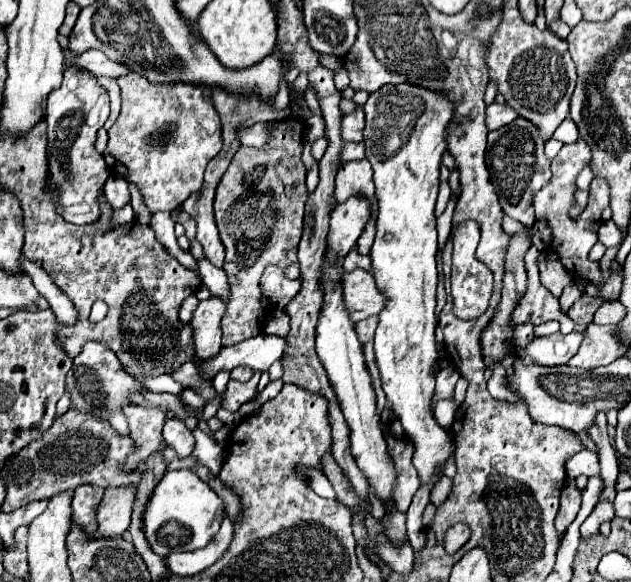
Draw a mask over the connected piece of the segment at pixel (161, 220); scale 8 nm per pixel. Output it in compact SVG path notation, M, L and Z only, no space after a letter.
M157 212L152 215L150 226L155 232L157 240L174 256L178 258L186 268L198 272L196 260L190 252L184 252L178 248L176 244L176 236L174 236L174 218L170 216L170 212Z

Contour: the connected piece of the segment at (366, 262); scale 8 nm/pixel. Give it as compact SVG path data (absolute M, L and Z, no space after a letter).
M350 250L348 256L342 260L342 268L344 272L350 272L350 270L356 270L356 268L364 268L364 270L370 270L370 256L362 256L358 254L358 250Z

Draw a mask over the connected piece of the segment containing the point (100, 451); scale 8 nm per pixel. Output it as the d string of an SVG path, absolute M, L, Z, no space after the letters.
M70 408L66 414L54 420L40 440L34 440L28 444L28 448L22 448L16 456L10 456L8 464L4 464L4 512L14 512L32 500L50 498L58 490L76 488L78 484L96 484L102 488L136 484L146 468L146 462L142 462L130 474L120 470L126 456L134 450L132 440L120 436L106 420L96 420L96 416Z

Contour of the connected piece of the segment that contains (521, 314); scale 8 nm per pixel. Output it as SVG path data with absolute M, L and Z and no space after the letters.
M530 246L530 250L524 256L524 264L526 264L526 272L528 272L528 288L512 312L510 326L518 326L518 324L526 324L526 322L542 324L548 320L556 320L560 323L563 334L572 332L575 327L574 322L562 314L558 298L552 296L552 292L548 292L540 284L538 248Z

